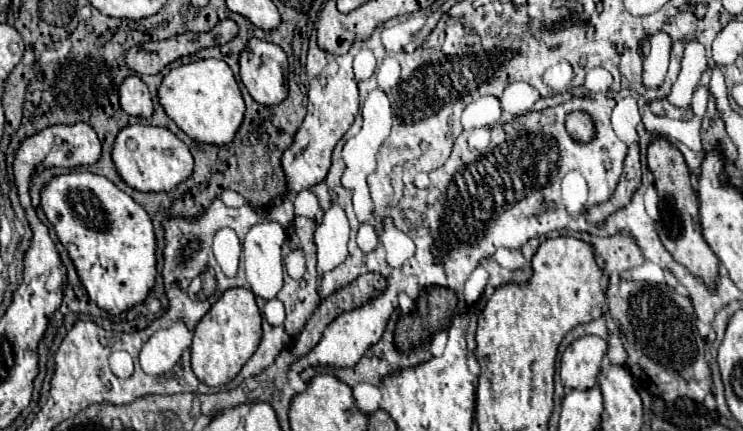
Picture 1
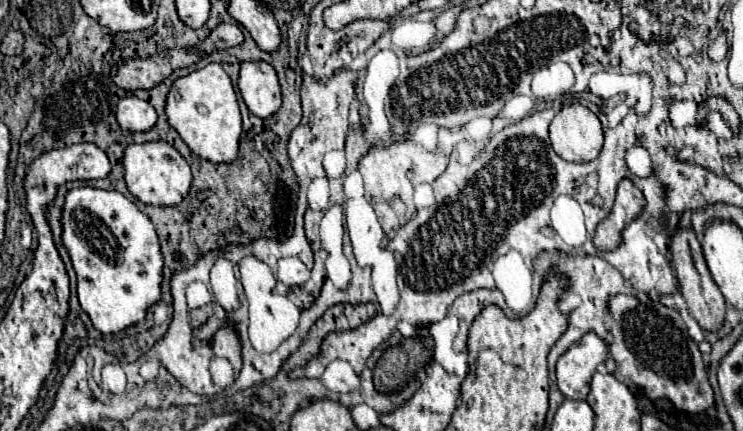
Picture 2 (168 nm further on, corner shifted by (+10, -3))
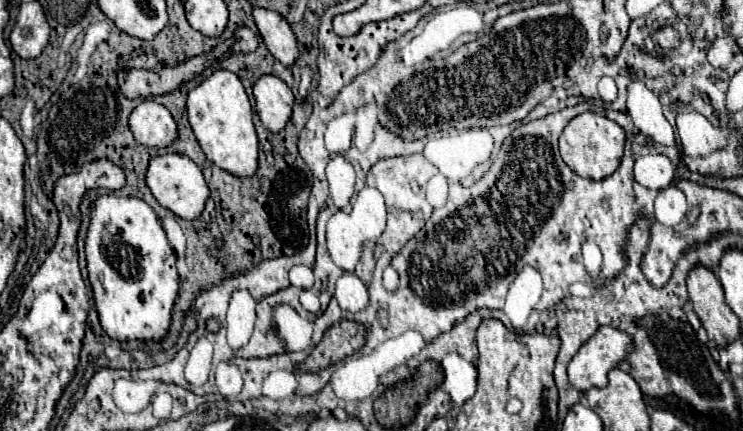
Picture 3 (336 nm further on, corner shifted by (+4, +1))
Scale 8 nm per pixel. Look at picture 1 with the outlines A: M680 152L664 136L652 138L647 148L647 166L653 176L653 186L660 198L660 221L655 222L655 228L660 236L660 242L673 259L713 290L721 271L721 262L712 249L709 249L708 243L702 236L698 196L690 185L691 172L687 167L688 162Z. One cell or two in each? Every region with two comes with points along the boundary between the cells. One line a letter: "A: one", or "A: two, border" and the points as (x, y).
A: one

